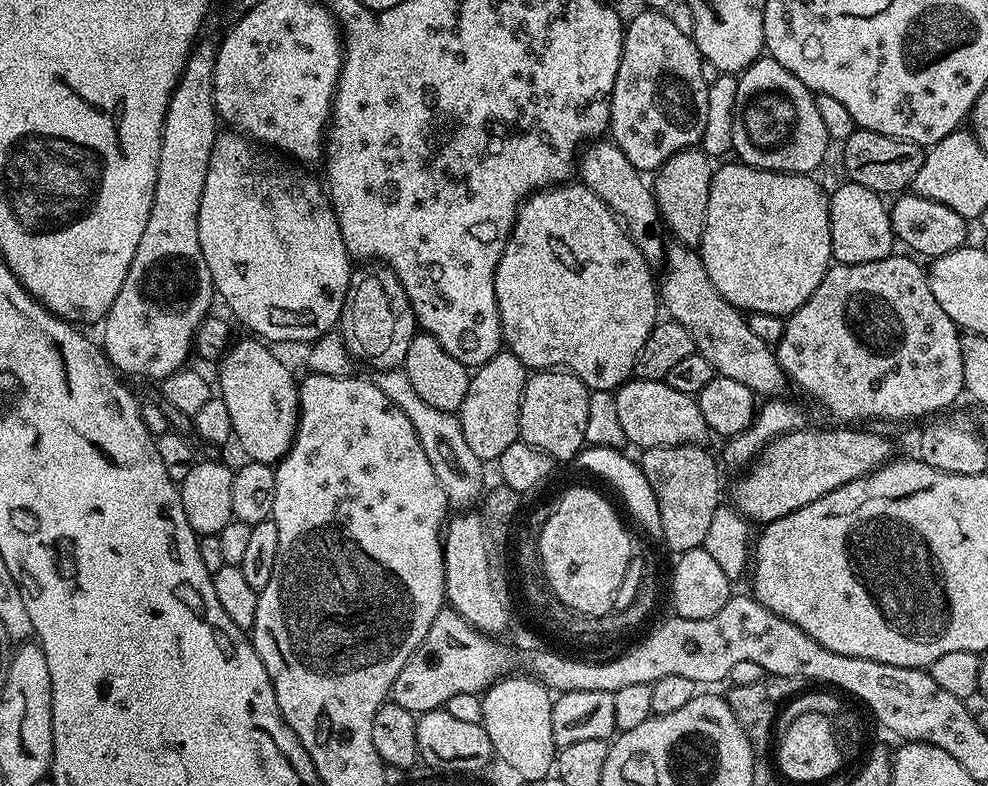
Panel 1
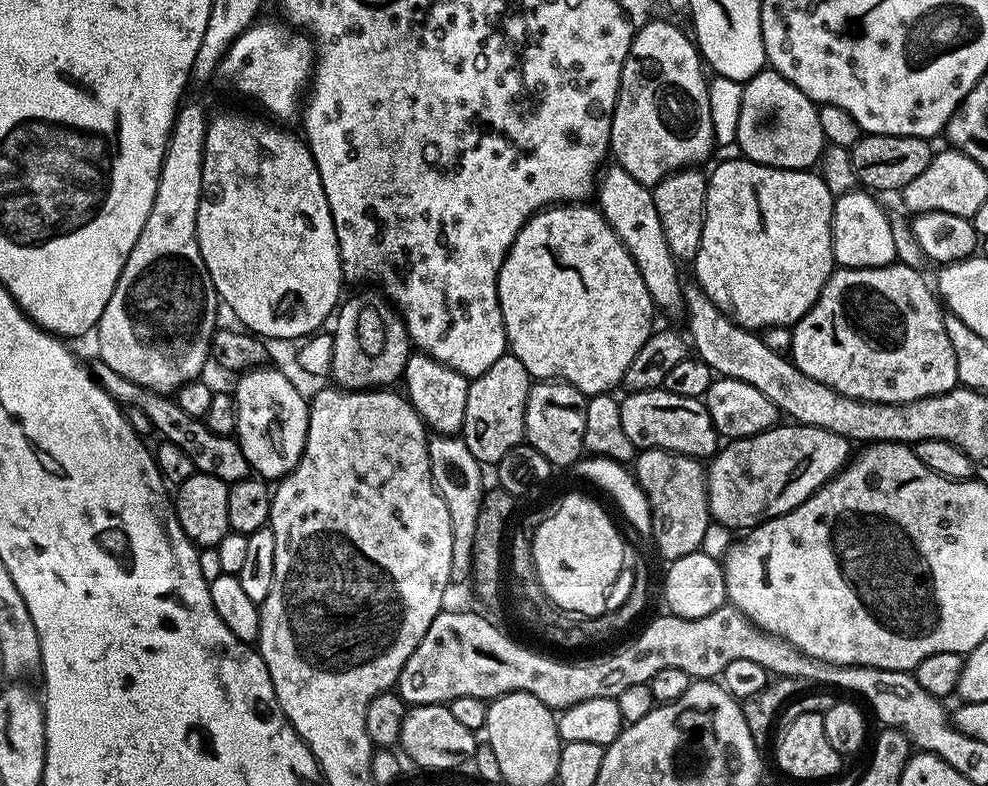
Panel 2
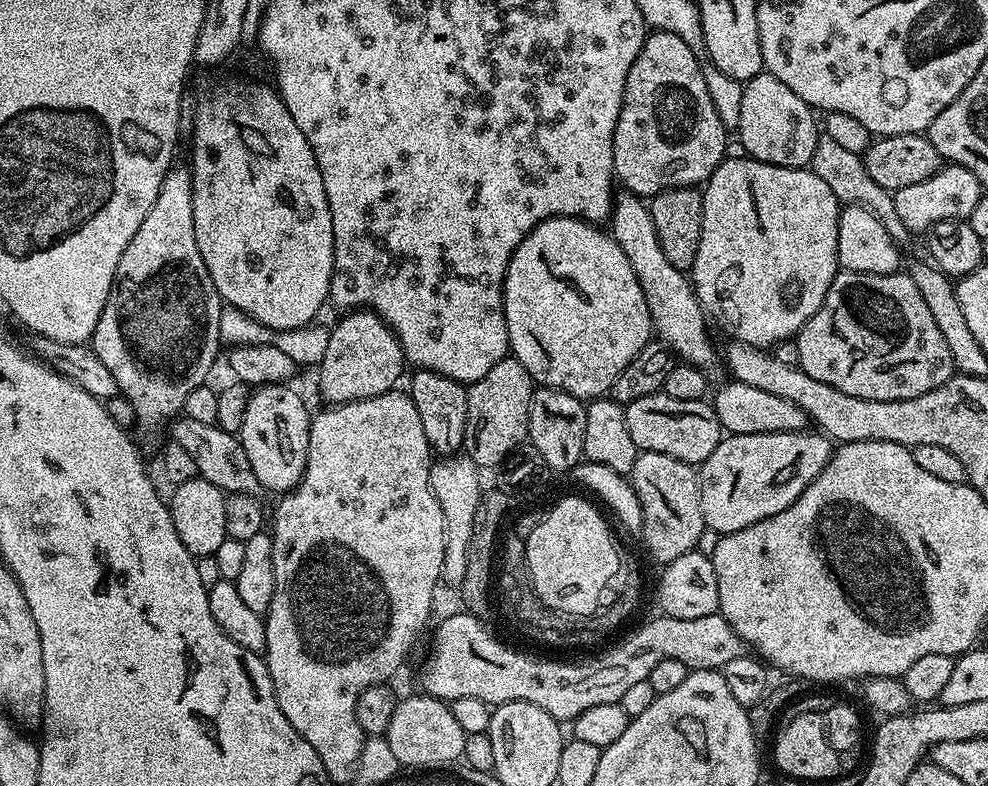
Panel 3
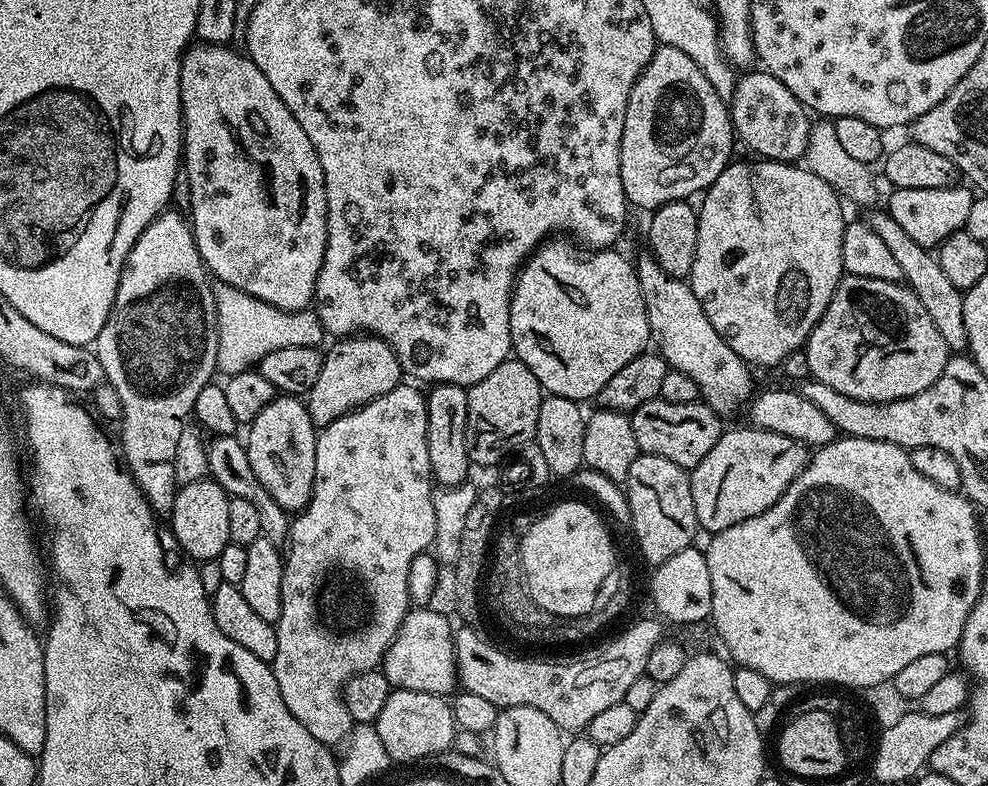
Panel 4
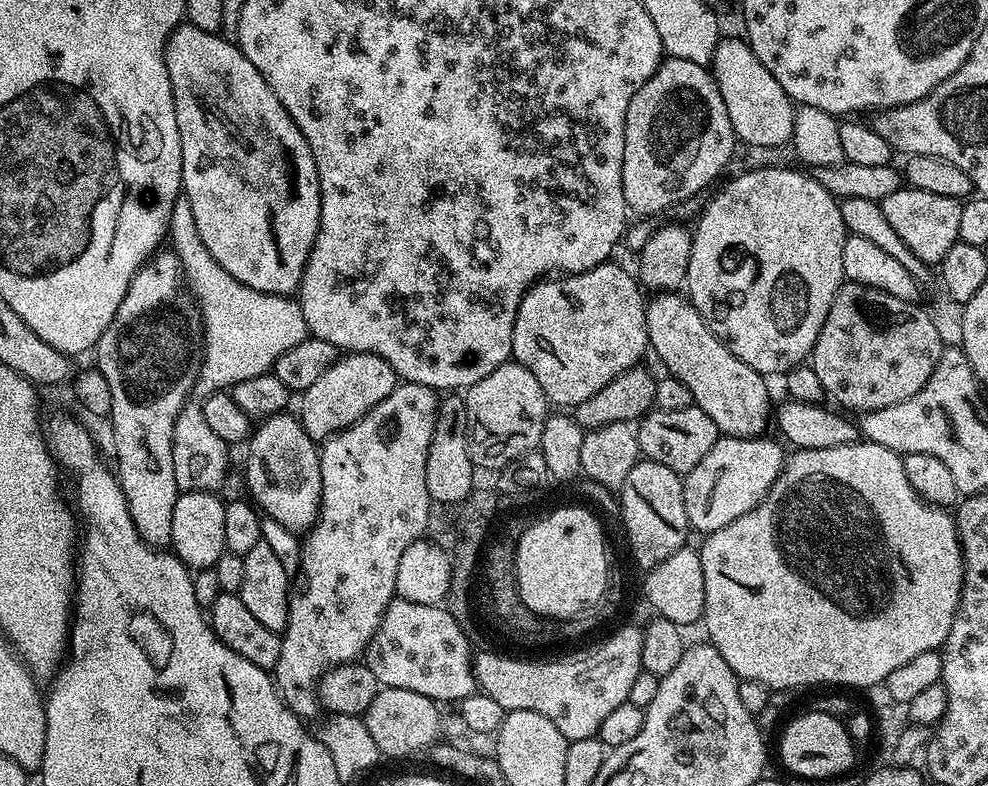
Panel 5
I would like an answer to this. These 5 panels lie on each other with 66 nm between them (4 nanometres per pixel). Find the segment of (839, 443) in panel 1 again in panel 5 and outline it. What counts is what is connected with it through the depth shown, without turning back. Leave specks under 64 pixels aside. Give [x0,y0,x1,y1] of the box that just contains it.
[683,435,786,532]

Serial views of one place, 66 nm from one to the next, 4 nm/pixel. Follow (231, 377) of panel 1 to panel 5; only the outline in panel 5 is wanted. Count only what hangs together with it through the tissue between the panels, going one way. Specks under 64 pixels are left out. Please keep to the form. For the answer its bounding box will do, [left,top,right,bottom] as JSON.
[244,411,320,534]

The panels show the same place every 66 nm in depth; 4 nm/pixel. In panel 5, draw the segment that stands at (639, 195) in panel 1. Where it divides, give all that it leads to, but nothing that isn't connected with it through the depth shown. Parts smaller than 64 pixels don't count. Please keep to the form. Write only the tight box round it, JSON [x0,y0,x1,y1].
[646,291,774,438]

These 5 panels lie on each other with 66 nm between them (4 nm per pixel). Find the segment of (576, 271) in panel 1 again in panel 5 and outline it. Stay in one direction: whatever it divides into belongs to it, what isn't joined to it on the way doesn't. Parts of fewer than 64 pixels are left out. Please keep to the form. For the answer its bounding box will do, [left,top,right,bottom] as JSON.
[511,262,649,410]

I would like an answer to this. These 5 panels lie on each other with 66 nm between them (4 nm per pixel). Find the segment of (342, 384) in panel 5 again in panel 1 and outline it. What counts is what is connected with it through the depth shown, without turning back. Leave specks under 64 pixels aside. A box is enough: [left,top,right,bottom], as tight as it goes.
[338,262,418,370]

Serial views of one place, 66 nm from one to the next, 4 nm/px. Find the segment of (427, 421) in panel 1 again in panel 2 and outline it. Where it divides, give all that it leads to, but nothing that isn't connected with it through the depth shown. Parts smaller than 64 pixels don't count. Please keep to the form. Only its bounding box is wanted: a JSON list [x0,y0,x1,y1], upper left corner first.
[428,434,486,582]

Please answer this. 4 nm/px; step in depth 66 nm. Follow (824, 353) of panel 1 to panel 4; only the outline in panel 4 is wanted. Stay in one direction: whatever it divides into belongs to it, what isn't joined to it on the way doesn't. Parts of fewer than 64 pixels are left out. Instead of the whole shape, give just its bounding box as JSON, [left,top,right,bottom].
[803,274,950,404]

